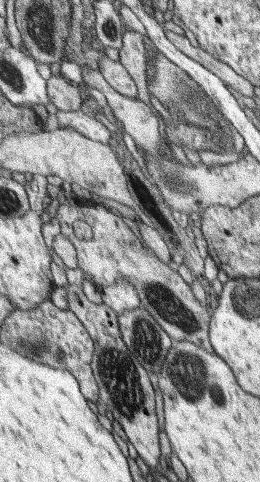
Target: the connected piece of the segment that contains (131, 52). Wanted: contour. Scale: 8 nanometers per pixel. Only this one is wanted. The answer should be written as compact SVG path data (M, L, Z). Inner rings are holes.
M129 30L124 34L124 47L120 50L120 61L129 69L139 85L139 98L151 104L149 95L149 51L147 37L143 33Z

